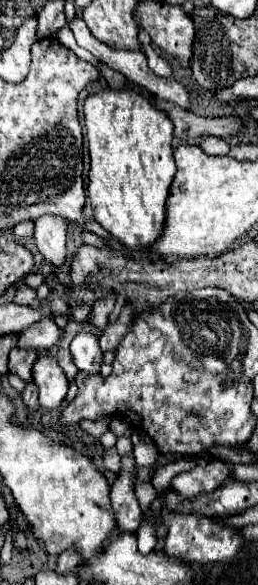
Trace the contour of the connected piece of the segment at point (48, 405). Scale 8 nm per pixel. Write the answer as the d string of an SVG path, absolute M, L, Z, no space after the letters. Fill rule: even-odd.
M40 355L34 363L34 383L40 389L40 407L48 411L58 409L68 393L68 377L52 355Z

